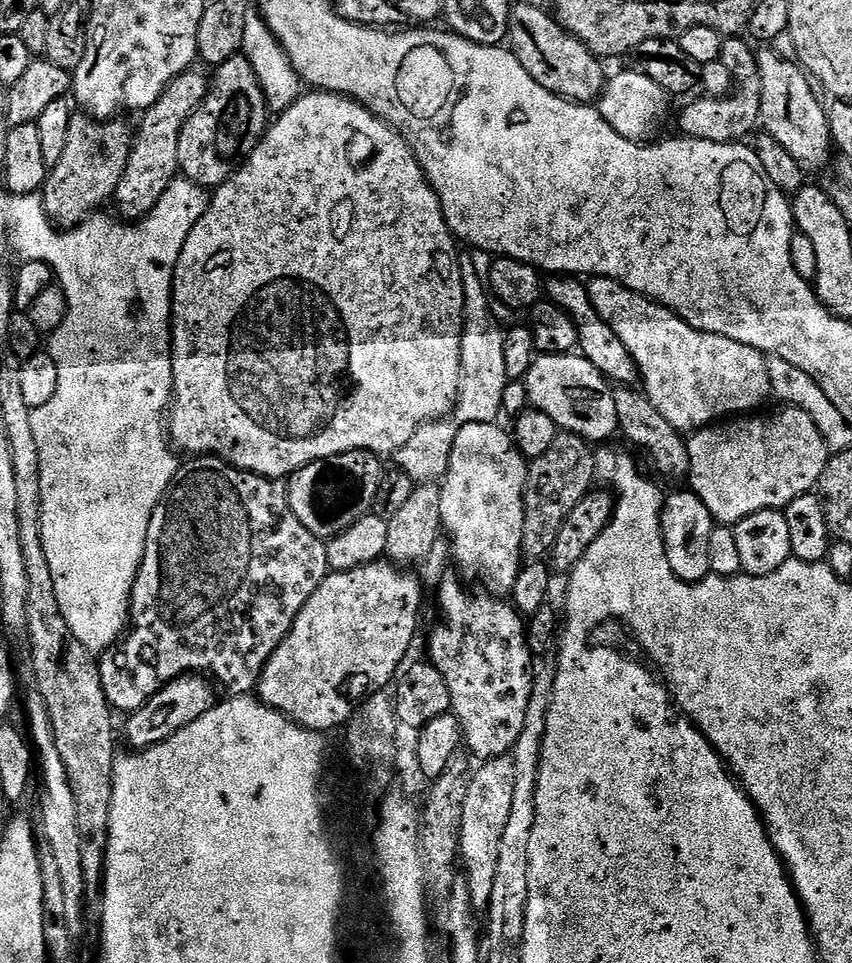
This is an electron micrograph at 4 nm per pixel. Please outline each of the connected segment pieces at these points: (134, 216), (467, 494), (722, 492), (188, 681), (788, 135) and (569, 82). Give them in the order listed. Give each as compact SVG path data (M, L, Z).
M189 70L176 76L162 90L160 97L139 117L140 129L135 129L132 137L132 153L126 166L126 174L122 174L122 182L118 182L118 190L114 204L120 207L119 215L125 221L143 220L158 198L178 176L178 138L182 134L182 126L196 113L196 108L206 98L210 83L207 75Z
M496 422L460 424L447 453L448 466L440 484L442 528L452 539L452 556L460 568L481 580L487 591L507 597L514 590L514 582L522 567L522 534L524 533L524 487L529 461L516 448L515 439L499 428Z
M789 407L784 410L781 416L760 416L761 414L752 414L747 418L732 418L727 422L717 423L715 426L701 428L700 431L691 433L690 439L687 441L688 446L688 467L686 469L686 480L689 480L691 491L695 492L698 498L702 498L702 502L706 506L706 510L710 510L713 521L719 522L724 526L735 526L739 520L746 518L750 514L758 514L762 510L770 510L771 508L783 510L787 508L790 502L794 502L794 498L805 496L806 493L813 491L819 485L820 476L824 473L824 467L828 464L830 449L825 444L822 434L818 430L818 426L814 426L814 422L810 418L810 414L806 414L800 408Z
M189 674L174 678L158 694L154 694L140 707L137 712L131 713L122 728L122 736L128 739L128 748L132 750L143 750L152 748L155 744L166 742L178 730L190 726L190 722L198 722L202 714L215 708L218 703L218 688L207 675Z
M764 50L764 53L756 56L763 131L772 136L778 146L786 149L786 154L790 154L790 158L794 158L805 173L820 172L834 160L834 141L825 105L820 105L816 97L817 89L799 63L791 59L783 60L778 53L768 51L772 50Z
M513 3L507 39L511 52L518 58L526 74L530 74L530 78L534 78L534 82L538 82L538 86L547 92L578 104L591 105L599 101L606 83L604 68L600 65L603 64L601 57L595 56L581 40L571 36L555 15L545 12L532 4Z

